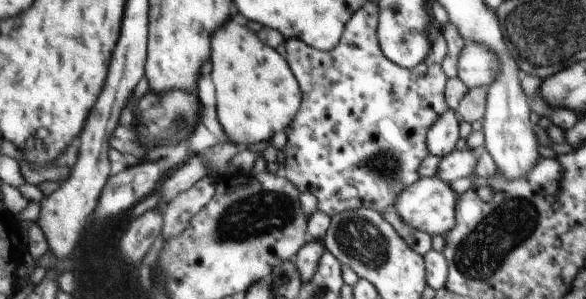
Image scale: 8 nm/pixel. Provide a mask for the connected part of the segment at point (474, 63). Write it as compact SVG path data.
M467 42L457 57L456 68L456 76L467 88L486 87L496 78L500 61L488 47Z

